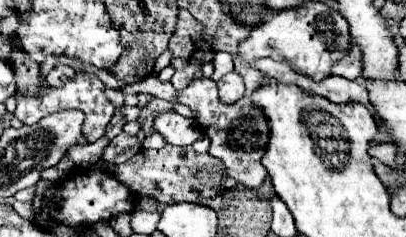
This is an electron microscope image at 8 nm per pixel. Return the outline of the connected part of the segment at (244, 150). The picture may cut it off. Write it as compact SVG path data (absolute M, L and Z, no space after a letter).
M147 77L141 83L128 84L118 91L125 96L145 93L151 97L167 99L171 103L179 101L181 105L187 105L195 113L195 121L201 127L201 131L205 135L209 135L209 139L211 139L209 155L223 161L223 165L227 169L227 177L235 179L237 183L241 183L247 189L259 187L265 181L267 171L261 165L261 157L263 157L267 141L269 141L269 137L267 137L269 127L267 127L263 113L259 109L255 109L253 105L249 105L249 97L241 97L241 101L235 105L223 105L217 99L217 85L207 77L193 79L193 83L185 91L173 89L171 83L163 83L157 77Z

